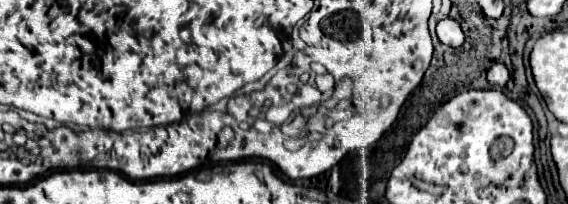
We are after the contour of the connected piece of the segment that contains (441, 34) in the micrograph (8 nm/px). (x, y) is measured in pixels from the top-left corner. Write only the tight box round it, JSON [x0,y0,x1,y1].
[436,18,464,46]

